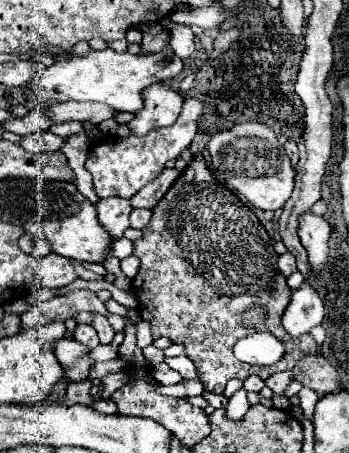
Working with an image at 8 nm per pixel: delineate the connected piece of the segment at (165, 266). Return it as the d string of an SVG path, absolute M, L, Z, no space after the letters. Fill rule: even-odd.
M193 156L193 160L187 164L187 168L181 172L181 176L173 182L171 190L167 190L167 194L165 194L165 196L159 200L159 204L153 208L151 222L149 222L147 228L143 228L143 238L135 242L133 254L139 256L139 260L141 260L139 274L137 274L137 276L133 278L133 282L131 282L131 292L133 292L133 294L137 296L137 300L139 300L141 318L145 318L145 320L151 322L153 338L165 336L165 338L169 338L171 342L185 346L185 356L189 356L189 358L195 362L195 366L197 366L197 370L199 370L199 374L201 374L199 380L203 382L205 390L215 392L215 394L223 394L225 384L227 384L227 380L231 380L231 378L245 380L247 376L257 374L257 376L261 376L261 378L265 380L265 378L269 378L269 376L275 374L275 372L291 370L303 356L307 356L307 354L317 354L317 344L315 344L315 340L313 340L311 334L303 334L303 336L299 336L299 338L291 338L291 336L283 330L283 326L281 326L281 314L283 314L283 310L285 310L287 304L289 304L291 288L287 286L287 278L285 278L283 274L279 274L279 268L277 268L277 252L273 250L273 240L271 240L271 236L267 234L267 230L263 228L263 224L261 224L259 218L255 216L255 212L253 212L247 204L243 204L229 188L225 188L217 178L213 178L213 174L209 172L207 162L205 162L203 156ZM255 332L271 332L271 334L275 334L277 338L285 338L285 354L283 354L283 358L281 358L277 364L273 364L273 366L251 366L251 364L239 362L239 360L233 356L233 344L235 344L239 338L243 338L243 336L247 336L247 334L255 334Z

